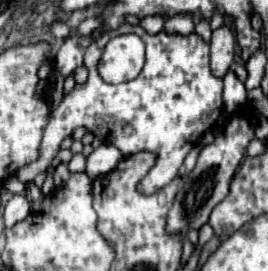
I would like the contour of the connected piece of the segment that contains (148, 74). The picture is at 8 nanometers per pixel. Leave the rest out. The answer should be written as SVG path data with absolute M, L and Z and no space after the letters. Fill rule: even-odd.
M120 24L116 30L104 30L100 38L94 38L84 50L84 66L90 76L84 84L76 84L70 92L64 94L60 106L50 114L50 120L44 128L40 156L38 160L22 166L16 176L20 182L28 184L34 176L48 170L54 156L58 154L60 142L70 136L76 128L86 128L96 138L106 144L114 144L124 156L136 152L156 154L156 162L150 172L142 178L138 186L140 192L152 194L176 178L178 168L182 166L186 154L200 142L200 138L216 124L224 100L222 100L222 80L210 70L210 44L204 42L198 34L148 34L142 26ZM136 32L146 44L146 64L136 80L124 84L106 84L98 72L96 64L104 44L118 34Z

